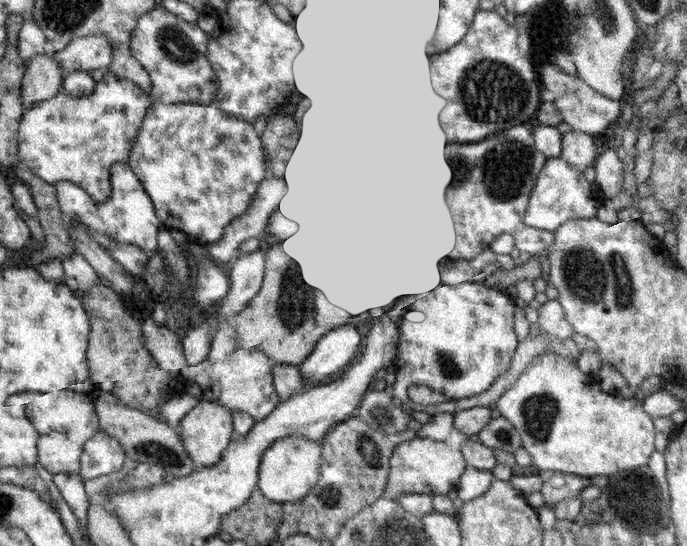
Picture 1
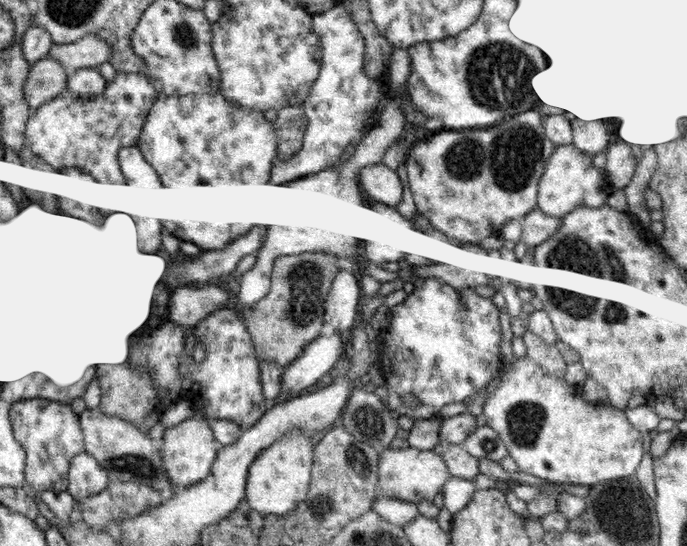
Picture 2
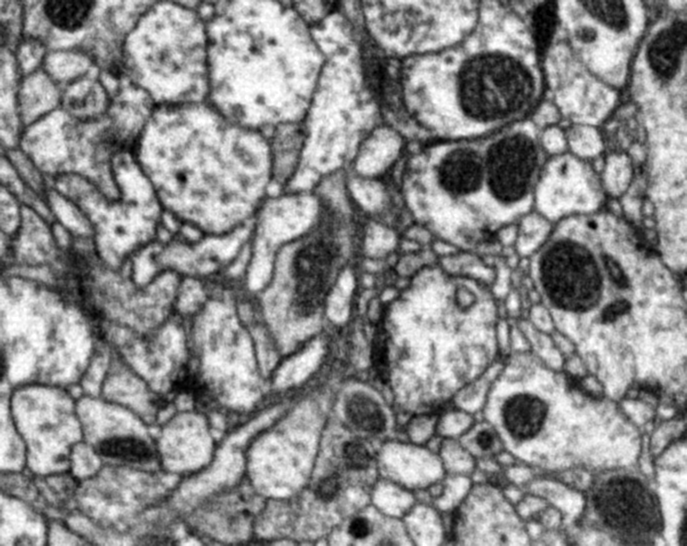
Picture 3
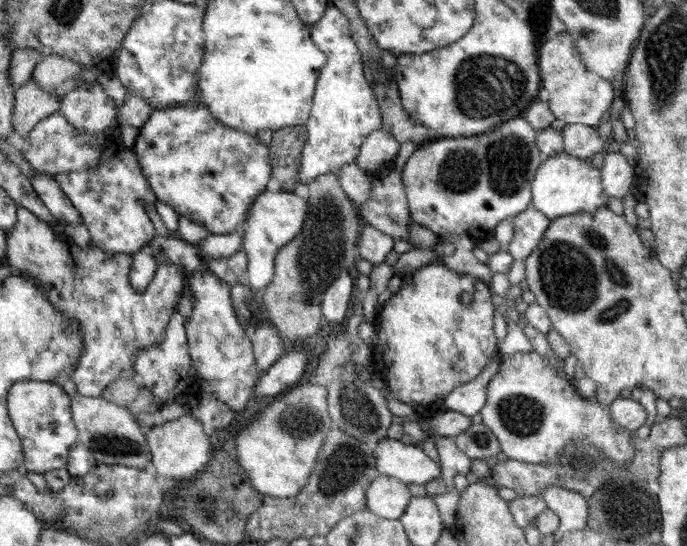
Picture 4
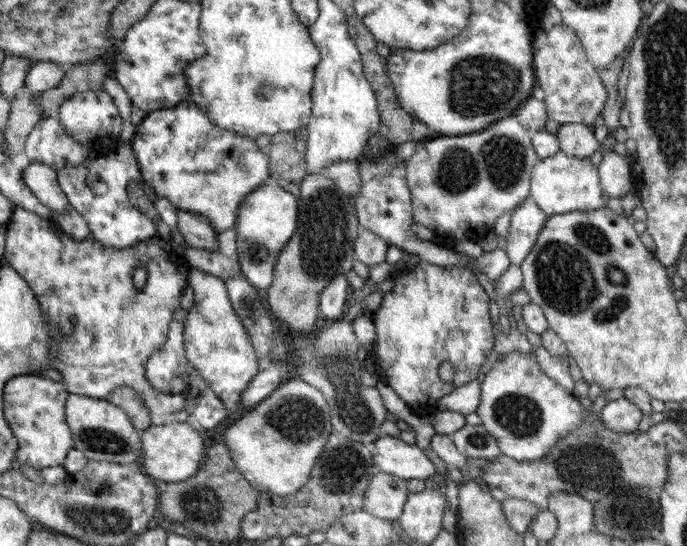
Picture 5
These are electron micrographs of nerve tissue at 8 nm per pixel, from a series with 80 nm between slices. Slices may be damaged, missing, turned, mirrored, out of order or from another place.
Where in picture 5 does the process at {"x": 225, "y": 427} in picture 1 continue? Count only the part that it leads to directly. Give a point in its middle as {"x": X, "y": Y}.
{"x": 172, "y": 453}

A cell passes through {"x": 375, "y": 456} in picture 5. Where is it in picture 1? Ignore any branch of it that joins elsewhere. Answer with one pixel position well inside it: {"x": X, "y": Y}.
{"x": 419, "y": 465}

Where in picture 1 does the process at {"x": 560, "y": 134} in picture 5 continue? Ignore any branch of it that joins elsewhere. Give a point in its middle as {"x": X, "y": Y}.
{"x": 579, "y": 149}

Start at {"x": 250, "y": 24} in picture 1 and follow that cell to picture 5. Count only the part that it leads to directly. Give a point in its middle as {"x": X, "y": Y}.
{"x": 257, "y": 79}

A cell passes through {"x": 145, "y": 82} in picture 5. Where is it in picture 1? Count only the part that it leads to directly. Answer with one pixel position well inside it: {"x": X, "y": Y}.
{"x": 175, "y": 54}

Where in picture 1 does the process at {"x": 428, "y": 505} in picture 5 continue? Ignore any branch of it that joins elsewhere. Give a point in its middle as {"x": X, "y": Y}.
{"x": 444, "y": 533}

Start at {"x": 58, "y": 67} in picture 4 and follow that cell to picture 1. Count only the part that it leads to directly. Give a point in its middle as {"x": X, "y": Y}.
{"x": 86, "y": 54}

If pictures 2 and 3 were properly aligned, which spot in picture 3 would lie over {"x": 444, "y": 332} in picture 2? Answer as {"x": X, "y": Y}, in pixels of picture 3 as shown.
{"x": 445, "y": 328}

